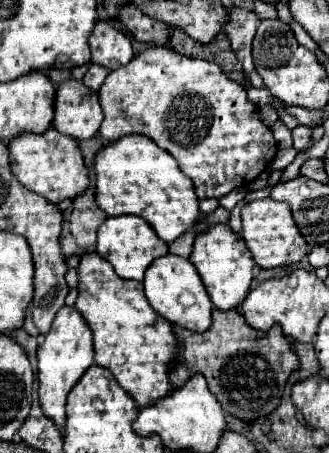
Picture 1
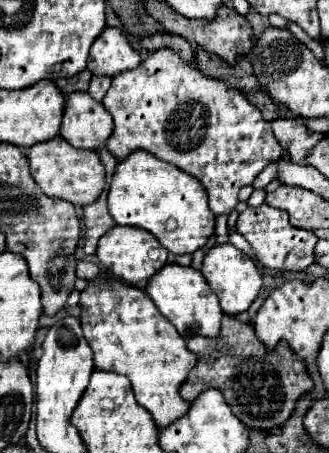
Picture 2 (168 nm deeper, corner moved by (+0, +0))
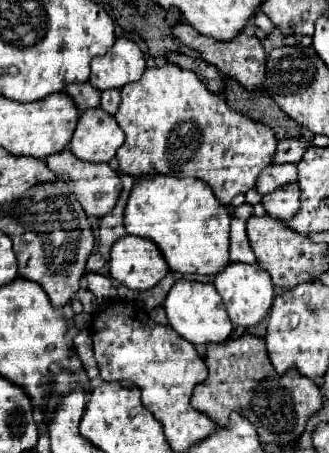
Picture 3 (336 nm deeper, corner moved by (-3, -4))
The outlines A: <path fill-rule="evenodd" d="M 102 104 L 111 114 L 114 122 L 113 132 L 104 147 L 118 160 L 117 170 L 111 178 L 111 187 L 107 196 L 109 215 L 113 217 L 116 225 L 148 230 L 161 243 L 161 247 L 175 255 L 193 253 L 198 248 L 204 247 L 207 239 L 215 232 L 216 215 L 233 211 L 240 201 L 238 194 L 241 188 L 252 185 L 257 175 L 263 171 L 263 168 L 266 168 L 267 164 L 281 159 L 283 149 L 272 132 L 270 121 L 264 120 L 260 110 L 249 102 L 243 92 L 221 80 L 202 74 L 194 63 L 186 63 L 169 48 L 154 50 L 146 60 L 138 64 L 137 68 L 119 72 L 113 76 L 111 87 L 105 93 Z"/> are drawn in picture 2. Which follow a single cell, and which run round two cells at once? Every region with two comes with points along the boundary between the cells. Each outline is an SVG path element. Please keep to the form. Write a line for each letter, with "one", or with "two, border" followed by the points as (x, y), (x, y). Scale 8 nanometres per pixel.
A: two, border (118, 161), (135, 149), (154, 153), (190, 173), (204, 189), (208, 207), (216, 214)

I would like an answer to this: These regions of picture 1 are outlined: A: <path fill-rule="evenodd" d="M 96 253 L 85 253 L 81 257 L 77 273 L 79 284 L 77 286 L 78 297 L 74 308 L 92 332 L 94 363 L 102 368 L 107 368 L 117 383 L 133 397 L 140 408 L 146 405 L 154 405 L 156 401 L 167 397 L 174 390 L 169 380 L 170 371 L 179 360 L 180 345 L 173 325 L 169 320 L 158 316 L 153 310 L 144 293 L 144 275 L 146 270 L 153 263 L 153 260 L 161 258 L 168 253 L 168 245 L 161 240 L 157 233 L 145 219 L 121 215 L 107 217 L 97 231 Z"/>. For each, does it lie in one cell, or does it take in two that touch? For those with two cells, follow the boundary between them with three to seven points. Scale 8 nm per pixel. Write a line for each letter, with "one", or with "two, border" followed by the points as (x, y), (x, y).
A: two, border (95, 253), (98, 253), (121, 278), (141, 281)

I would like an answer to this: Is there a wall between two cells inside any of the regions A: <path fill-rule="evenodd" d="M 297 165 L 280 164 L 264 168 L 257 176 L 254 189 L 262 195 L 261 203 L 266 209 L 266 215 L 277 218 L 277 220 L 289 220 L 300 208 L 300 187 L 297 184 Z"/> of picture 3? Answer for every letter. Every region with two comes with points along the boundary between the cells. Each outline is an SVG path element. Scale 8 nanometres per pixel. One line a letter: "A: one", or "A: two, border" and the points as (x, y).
A: two, border (296, 183), (294, 181), (286, 183), (262, 195)

